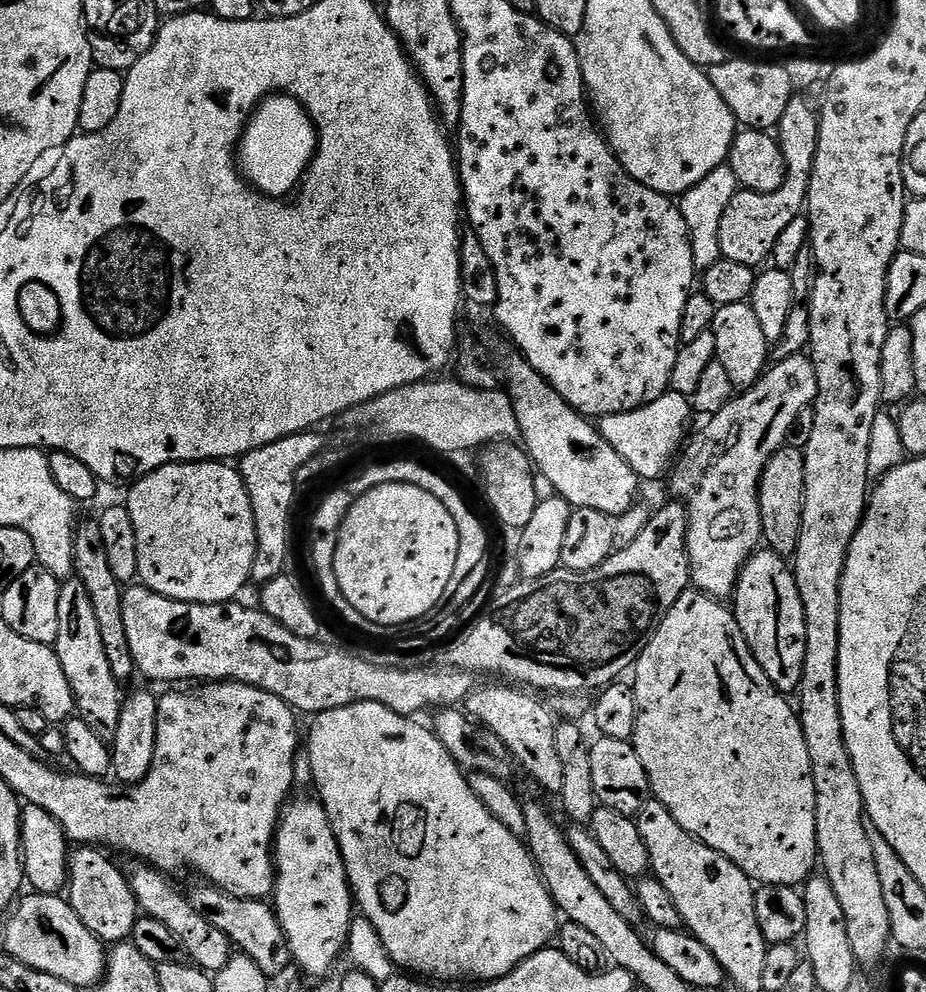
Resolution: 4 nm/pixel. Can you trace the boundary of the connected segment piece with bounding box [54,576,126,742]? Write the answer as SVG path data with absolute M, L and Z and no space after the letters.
M75 576L61 583L58 598L59 636L54 645L58 662L66 670L66 682L70 682L76 696L76 712L98 734L98 738L112 742L118 733L119 719L122 718L125 693L122 684L114 678L106 646L102 646L98 618L91 603L86 586Z

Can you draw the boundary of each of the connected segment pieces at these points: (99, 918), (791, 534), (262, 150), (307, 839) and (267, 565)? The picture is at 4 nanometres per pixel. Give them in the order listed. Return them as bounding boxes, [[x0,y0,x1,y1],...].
[[66,846,142,946],[758,448,806,558],[238,94,318,197],[274,798,354,976],[239,430,326,585]]

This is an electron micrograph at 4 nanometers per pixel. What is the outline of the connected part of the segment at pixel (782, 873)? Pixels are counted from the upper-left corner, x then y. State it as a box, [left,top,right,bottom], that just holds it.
[632,590,818,888]

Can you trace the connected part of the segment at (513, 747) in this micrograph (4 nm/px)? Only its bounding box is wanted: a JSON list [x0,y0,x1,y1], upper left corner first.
[466,686,562,794]

